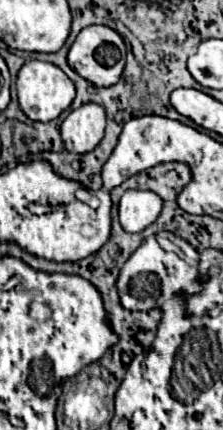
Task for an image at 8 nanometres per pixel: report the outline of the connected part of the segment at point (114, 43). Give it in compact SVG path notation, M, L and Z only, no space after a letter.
M95 24L87 26L79 32L75 42L69 48L69 66L81 74L85 80L89 80L95 86L113 86L119 82L123 68L125 68L125 42L123 38L109 26Z

